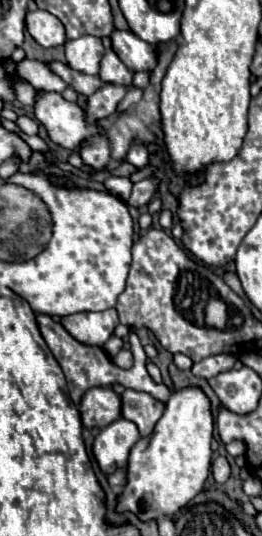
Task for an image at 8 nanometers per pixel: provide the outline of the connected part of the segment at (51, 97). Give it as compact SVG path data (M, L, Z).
M39 90L35 100L35 116L47 128L49 138L67 148L79 150L79 142L85 140L89 134L101 132L99 124L87 124L81 106L75 102L67 102L57 92Z

